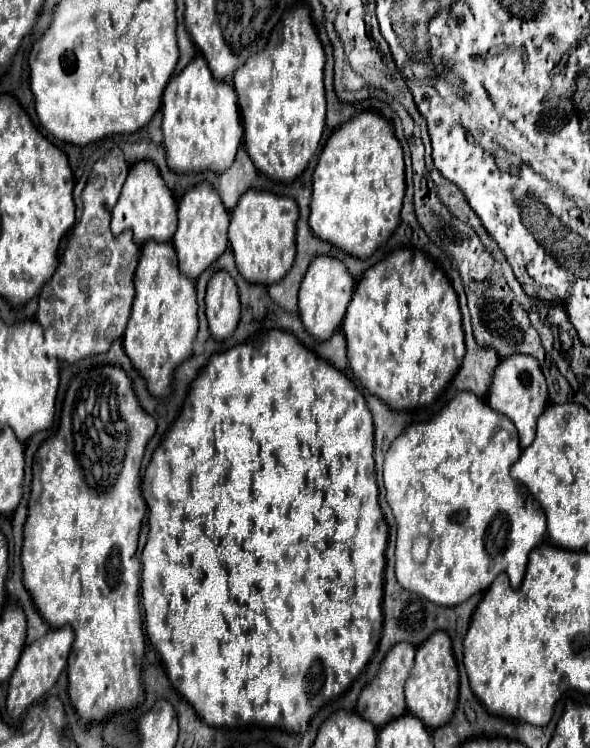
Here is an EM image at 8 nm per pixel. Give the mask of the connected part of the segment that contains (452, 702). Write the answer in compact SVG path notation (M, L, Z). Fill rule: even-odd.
M439 630L417 648L415 666L405 684L407 708L413 716L421 718L421 722L425 722L425 726L429 726L429 730L435 730L437 726L443 726L445 722L449 722L449 718L453 716L453 710L457 708L457 698L459 698L457 662L453 658L451 640L449 640L447 632Z

